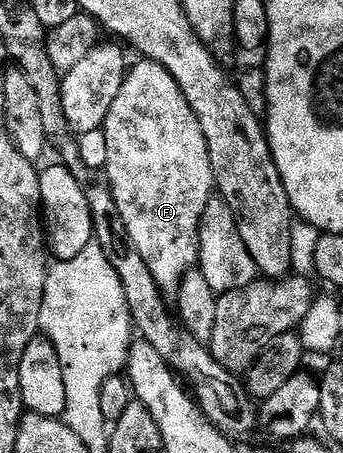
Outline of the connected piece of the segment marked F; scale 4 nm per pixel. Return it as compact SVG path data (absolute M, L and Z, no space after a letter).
M144 58L138 59L138 64L128 69L125 74L123 86L119 86L119 94L115 94L115 102L109 104L107 110L107 118L103 125L103 131L107 138L107 162L103 169L103 175L106 176L107 187L109 192L115 198L115 206L119 206L119 218L125 227L125 235L129 241L135 246L135 250L139 250L140 257L147 264L147 270L151 272L158 287L162 293L176 293L177 288L181 284L181 279L185 277L186 272L190 271L197 263L197 246L199 234L199 222L201 221L201 211L203 206L214 195L215 185L213 182L213 171L211 170L211 158L207 150L207 140L203 138L203 128L199 126L199 120L195 118L195 114L191 110L191 106L187 102L187 98L183 98L183 94L179 90L179 86L175 82L175 78L171 78L171 74L163 66L159 66L153 60Z

